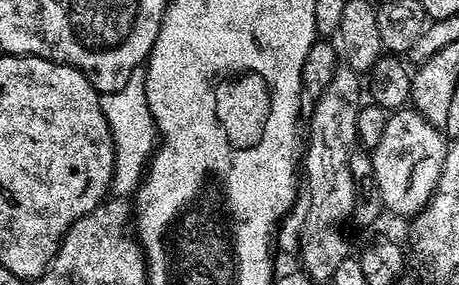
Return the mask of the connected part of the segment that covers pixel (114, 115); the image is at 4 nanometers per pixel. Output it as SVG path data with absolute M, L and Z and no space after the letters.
M140 68L133 71L129 80L125 80L125 88L112 94L102 95L99 103L105 112L105 120L109 124L109 132L113 136L115 145L113 176L109 194L112 198L127 200L138 191L157 145L155 117L149 112L149 100L147 99L146 69Z

